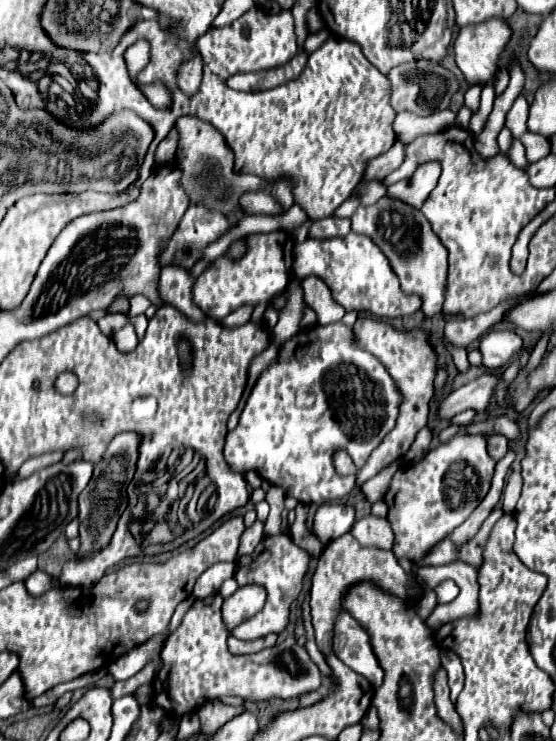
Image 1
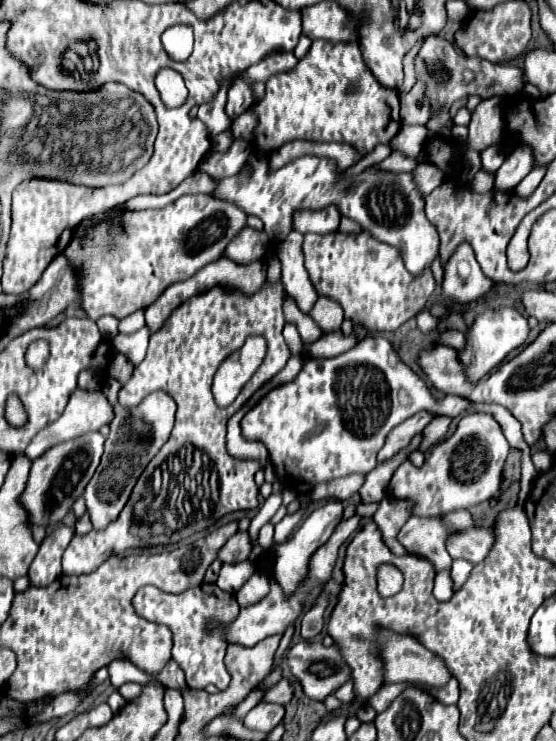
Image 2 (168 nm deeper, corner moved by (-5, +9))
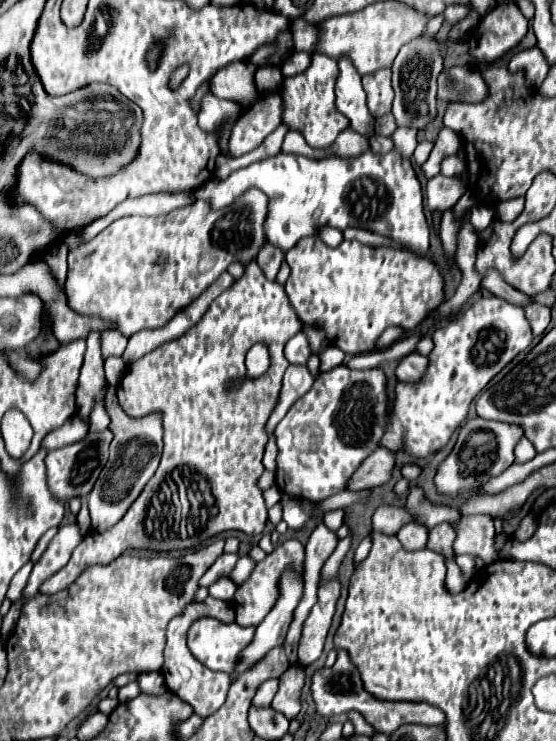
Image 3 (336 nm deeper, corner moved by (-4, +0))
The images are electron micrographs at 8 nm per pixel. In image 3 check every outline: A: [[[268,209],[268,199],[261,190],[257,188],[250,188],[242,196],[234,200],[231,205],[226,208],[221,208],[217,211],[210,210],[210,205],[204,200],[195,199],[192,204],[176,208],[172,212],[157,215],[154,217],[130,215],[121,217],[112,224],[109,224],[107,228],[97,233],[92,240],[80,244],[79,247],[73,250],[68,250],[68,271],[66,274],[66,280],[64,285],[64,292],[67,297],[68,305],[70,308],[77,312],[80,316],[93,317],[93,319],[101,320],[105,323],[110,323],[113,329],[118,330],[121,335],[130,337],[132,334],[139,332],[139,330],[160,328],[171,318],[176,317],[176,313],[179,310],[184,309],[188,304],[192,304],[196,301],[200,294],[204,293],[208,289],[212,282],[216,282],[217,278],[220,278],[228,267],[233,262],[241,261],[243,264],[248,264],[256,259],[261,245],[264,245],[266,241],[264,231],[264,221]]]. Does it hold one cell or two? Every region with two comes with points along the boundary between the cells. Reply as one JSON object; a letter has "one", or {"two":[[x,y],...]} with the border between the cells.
{"A":"one"}

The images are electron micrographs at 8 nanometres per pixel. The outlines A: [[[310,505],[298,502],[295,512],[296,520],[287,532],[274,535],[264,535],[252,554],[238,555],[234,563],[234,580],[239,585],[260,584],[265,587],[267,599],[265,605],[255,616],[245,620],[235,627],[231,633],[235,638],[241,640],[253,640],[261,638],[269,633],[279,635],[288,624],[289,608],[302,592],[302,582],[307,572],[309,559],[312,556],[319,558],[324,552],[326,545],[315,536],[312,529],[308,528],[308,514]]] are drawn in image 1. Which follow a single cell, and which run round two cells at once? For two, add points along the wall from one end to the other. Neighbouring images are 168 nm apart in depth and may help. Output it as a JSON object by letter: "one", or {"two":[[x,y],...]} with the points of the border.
{"A":{"two":[[288,531],[289,535],[310,556]]}}

